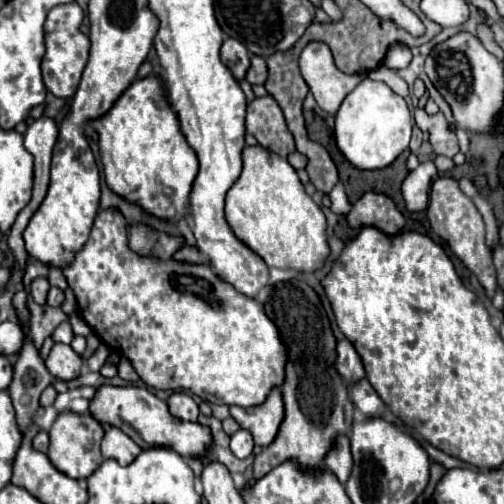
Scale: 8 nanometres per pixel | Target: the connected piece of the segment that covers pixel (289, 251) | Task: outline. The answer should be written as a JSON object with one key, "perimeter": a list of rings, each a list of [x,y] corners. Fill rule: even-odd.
{"perimeter":[[[247,146],[243,150],[243,172],[227,192],[225,218],[235,236],[269,266],[315,272],[329,256],[325,214],[311,196],[305,194],[295,168],[285,158],[271,154],[261,146]]]}

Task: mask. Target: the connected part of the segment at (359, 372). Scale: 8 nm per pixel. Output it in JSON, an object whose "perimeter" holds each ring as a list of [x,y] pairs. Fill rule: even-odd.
{"perimeter":[[[341,340],[337,344],[335,368],[347,380],[347,384],[353,384],[353,382],[357,382],[357,380],[361,380],[365,376],[363,362],[361,362],[357,350],[353,348],[353,344],[349,340]]]}

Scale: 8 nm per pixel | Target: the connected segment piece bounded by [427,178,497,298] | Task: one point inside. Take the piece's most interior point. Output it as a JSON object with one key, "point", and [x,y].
{"point":[453,216]}

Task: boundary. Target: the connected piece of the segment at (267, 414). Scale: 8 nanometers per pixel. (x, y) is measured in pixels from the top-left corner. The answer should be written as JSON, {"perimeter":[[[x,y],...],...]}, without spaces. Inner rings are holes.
{"perimeter":[[[273,388],[269,392],[269,398],[265,398],[265,402],[261,406],[251,406],[251,408],[231,406],[229,412],[243,430],[251,432],[255,444],[259,444],[263,448],[269,446],[269,442],[273,442],[273,438],[277,436],[279,424],[285,414],[279,388]]]}

